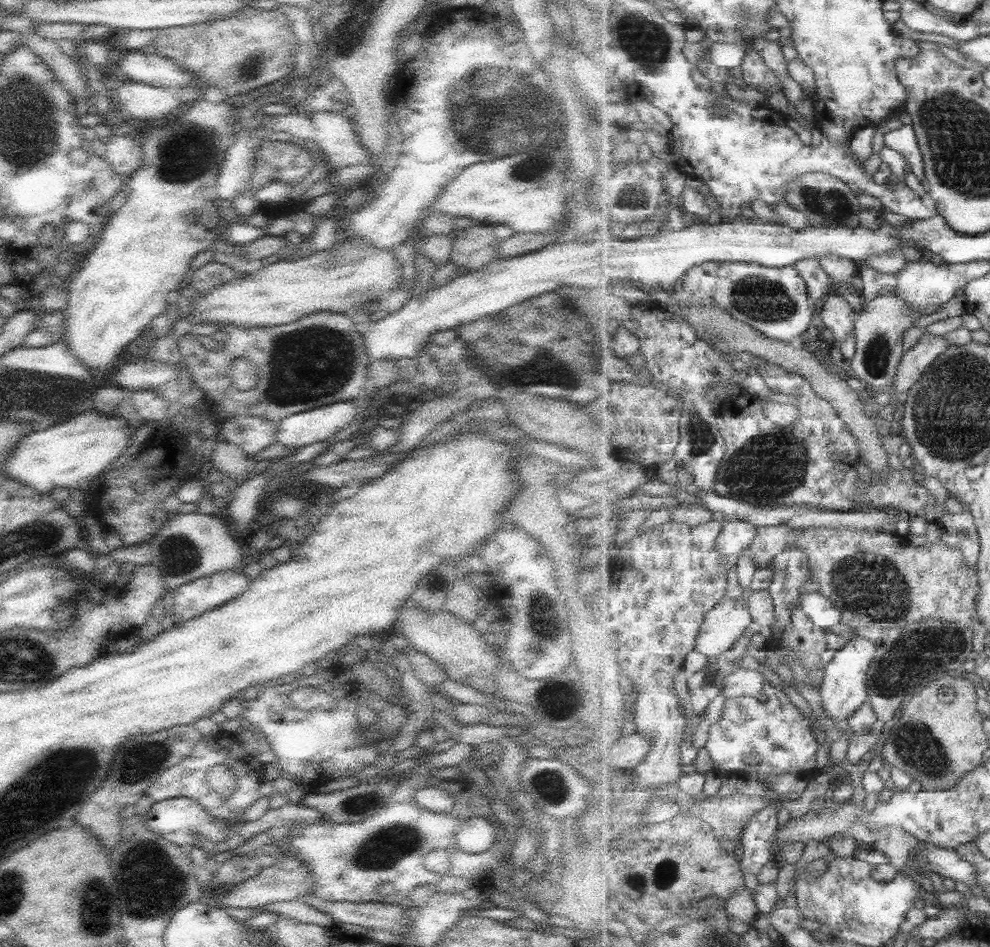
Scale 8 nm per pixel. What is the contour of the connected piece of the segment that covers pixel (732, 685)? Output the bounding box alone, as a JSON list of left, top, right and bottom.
[723,668,765,699]

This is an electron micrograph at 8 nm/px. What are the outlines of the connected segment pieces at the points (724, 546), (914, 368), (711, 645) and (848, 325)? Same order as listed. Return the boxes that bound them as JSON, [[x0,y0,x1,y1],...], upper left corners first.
[[716,520,758,558],[892,332,953,397],[694,596,754,658],[819,290,856,348]]

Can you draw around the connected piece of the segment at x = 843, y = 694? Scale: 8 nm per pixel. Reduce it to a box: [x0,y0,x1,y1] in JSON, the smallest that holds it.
[819,635,877,722]

